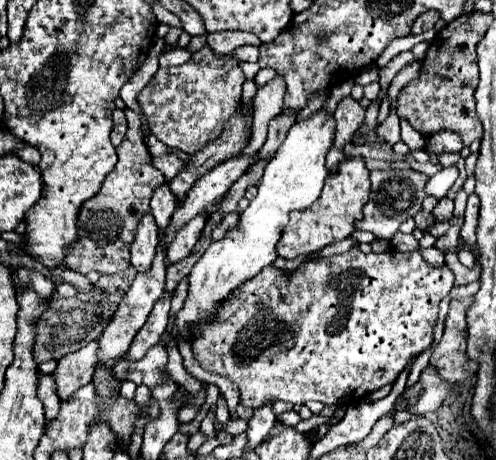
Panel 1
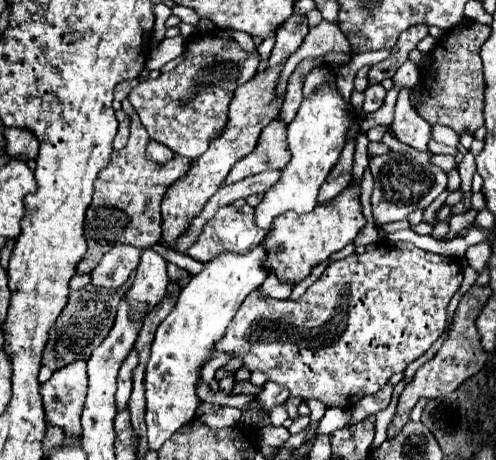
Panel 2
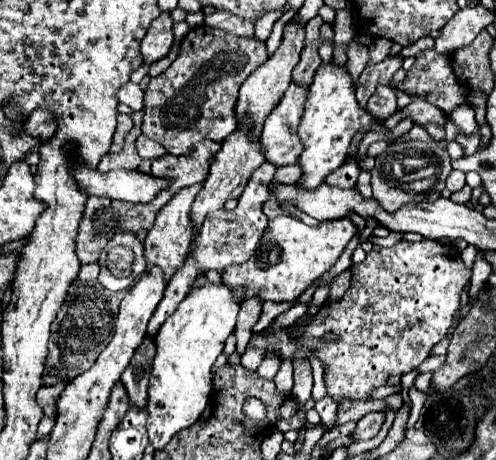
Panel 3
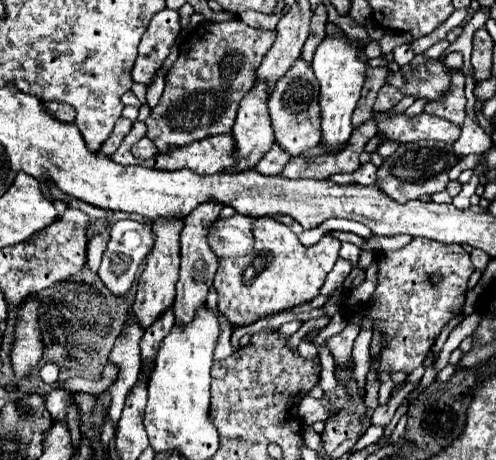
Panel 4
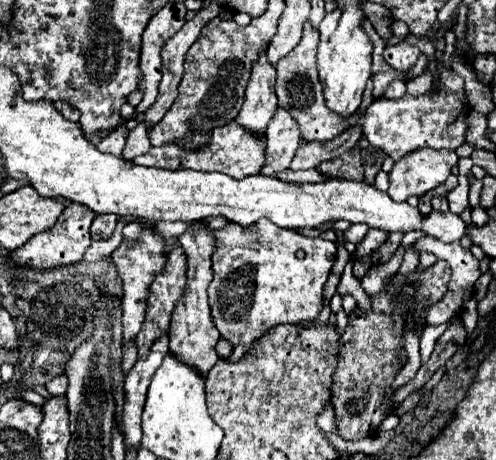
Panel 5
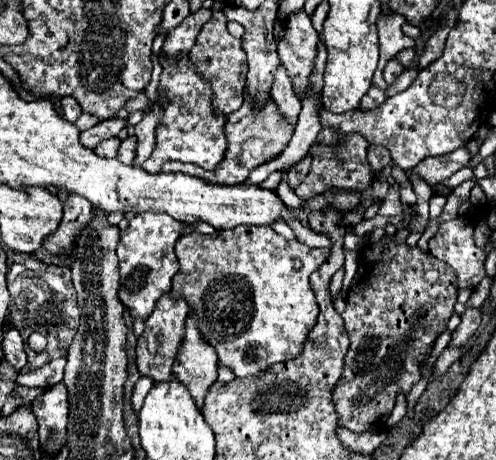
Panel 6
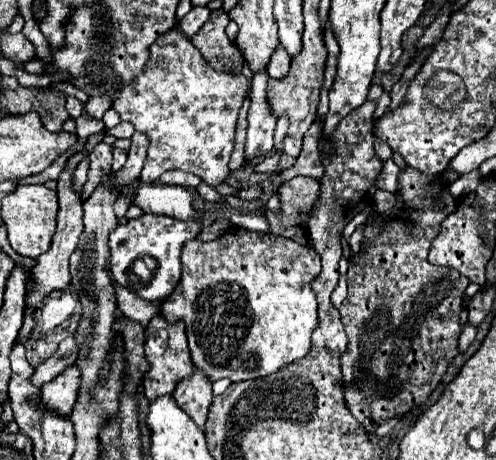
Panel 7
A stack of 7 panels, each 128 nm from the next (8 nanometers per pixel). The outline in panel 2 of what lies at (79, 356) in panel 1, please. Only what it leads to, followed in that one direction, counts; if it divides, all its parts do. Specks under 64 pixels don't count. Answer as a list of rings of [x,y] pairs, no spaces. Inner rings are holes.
[[[76,360],[70,366],[54,372],[52,378],[40,386],[46,422],[52,426],[62,426],[66,432],[78,434],[86,388],[88,376],[84,360]]]

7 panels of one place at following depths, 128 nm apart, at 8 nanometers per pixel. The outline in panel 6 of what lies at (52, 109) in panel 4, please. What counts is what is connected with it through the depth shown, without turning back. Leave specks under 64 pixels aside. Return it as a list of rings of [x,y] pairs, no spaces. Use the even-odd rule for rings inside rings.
[[[72,96],[62,98],[62,110],[64,110],[64,116],[66,116],[68,122],[76,122],[76,118],[82,114],[80,104]]]

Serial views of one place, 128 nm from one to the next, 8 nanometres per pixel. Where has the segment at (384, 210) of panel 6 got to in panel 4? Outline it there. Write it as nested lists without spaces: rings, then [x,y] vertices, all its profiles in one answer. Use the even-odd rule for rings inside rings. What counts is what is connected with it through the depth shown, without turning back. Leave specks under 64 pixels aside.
[[[420,140],[412,144],[400,144],[398,150],[382,162],[378,168],[378,180],[376,186],[386,192],[392,200],[404,204],[408,200],[420,198],[420,196],[432,196],[436,192],[442,192],[448,184],[448,170],[456,164],[456,156],[452,146],[436,144],[432,140]]]

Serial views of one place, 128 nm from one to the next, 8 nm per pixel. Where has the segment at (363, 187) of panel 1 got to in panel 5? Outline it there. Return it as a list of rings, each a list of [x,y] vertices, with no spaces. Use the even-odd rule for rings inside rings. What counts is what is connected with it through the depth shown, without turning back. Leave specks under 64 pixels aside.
[[[258,220],[246,228],[230,222],[212,236],[216,250],[212,252],[214,280],[208,288],[208,302],[220,338],[232,348],[242,344],[248,354],[272,326],[308,322],[322,312],[322,290],[336,258],[334,242],[306,238],[270,220]],[[298,250],[304,252],[304,258],[296,256]]]

